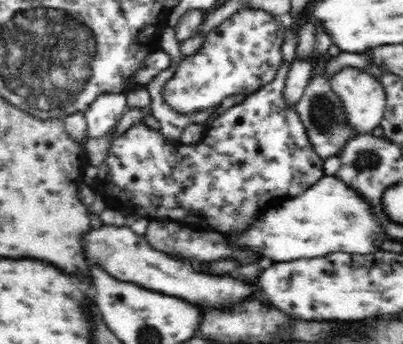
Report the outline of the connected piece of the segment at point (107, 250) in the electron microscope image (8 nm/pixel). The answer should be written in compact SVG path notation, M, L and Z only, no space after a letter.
M103 224L99 229L92 228L86 237L85 248L90 262L107 267L107 272L114 277L143 283L143 287L165 291L167 295L185 299L203 299L203 303L221 303L249 293L249 287L241 285L239 281L195 273L191 271L189 265L169 259L165 253L155 249L145 235L138 235L127 226L115 227Z

